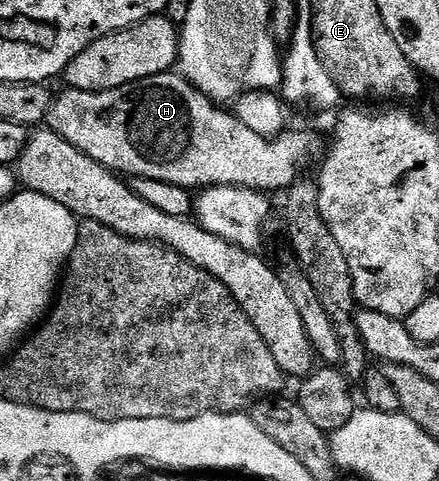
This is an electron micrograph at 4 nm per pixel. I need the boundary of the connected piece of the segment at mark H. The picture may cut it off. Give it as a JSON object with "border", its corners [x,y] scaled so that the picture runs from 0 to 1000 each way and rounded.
{"border":[[[383,150],[360,154],[358,158],[339,158],[319,170],[305,170],[292,179],[276,183],[257,183],[255,187],[232,187],[230,191],[185,191],[159,183],[146,185],[146,195],[123,206],[121,218],[107,229],[103,262],[109,270],[128,270],[130,277],[148,291],[157,291],[157,299],[166,299],[166,308],[175,308],[185,316],[194,316],[194,324],[203,324],[212,333],[221,333],[221,341],[241,345],[248,353],[260,353],[273,366],[292,366],[301,372],[346,370],[349,374],[367,374],[383,378],[396,387],[424,387],[428,391],[469,391],[476,387],[565,387],[572,395],[592,399],[620,399],[617,395],[651,397],[683,368],[690,343],[715,324],[727,312],[727,287],[718,279],[706,279],[699,270],[656,268],[631,287],[606,287],[590,283],[585,274],[576,274],[576,266],[567,266],[558,258],[549,258],[549,249],[538,245],[524,227],[510,225],[506,218],[492,216],[460,195],[456,187],[444,185],[415,152]]]}

